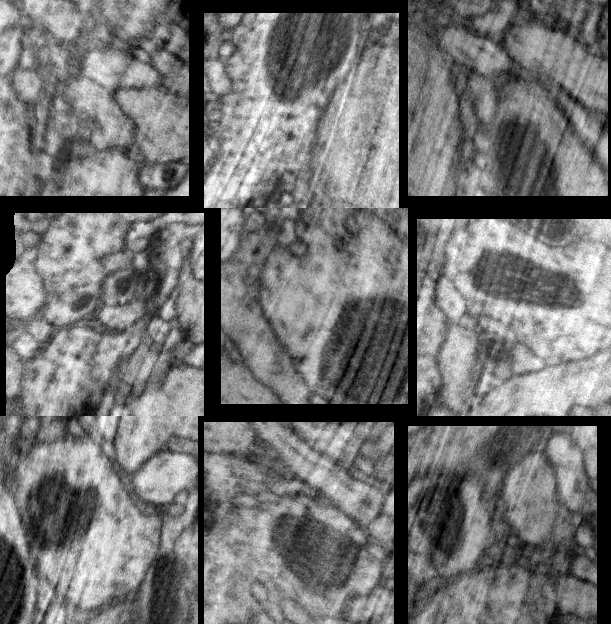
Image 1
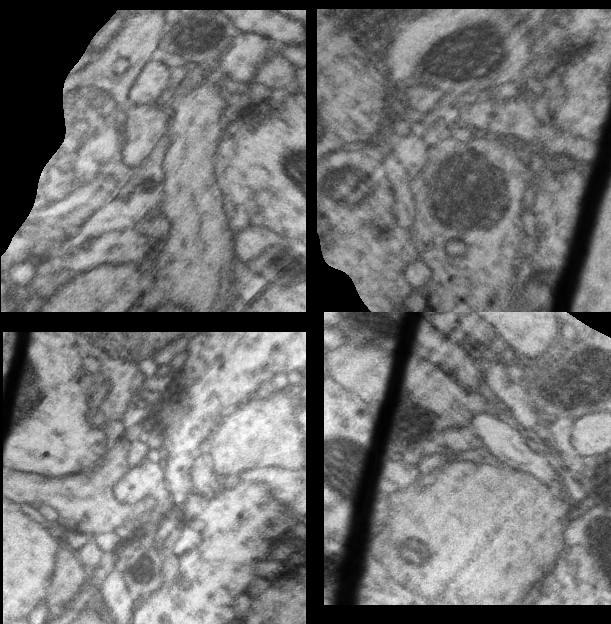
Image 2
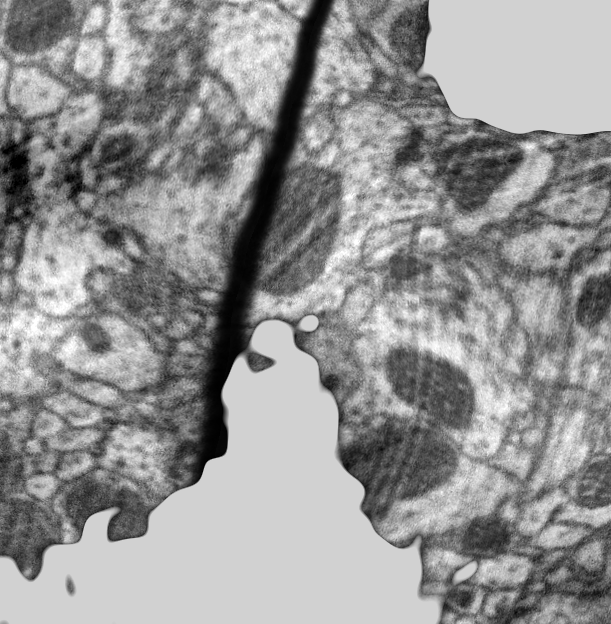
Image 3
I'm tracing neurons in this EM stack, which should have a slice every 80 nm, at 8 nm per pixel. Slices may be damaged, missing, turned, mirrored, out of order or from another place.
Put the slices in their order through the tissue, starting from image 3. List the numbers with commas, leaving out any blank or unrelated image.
3, 2, 1

